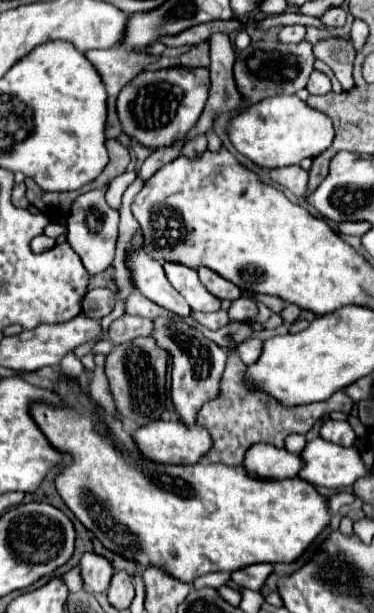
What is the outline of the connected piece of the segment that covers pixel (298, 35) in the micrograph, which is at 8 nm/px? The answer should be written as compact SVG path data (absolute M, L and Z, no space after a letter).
M291 25L291 27L283 27L279 33L281 41L289 41L289 43L299 43L303 41L307 35L307 29L303 25Z

